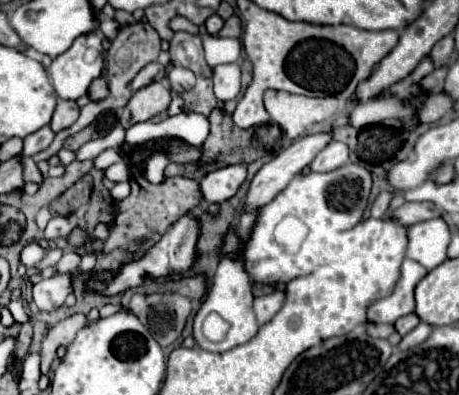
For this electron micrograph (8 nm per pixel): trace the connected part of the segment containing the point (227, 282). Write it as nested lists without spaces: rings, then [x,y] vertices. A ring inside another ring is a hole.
[[[227,253],[221,257],[221,263],[217,267],[217,273],[213,277],[213,287],[205,299],[205,303],[201,305],[201,309],[195,315],[195,323],[193,323],[193,337],[197,341],[197,345],[205,351],[215,351],[215,353],[223,353],[229,351],[241,343],[247,343],[251,337],[255,337],[259,325],[255,321],[255,313],[253,313],[253,293],[251,293],[251,277],[245,271],[245,263],[243,259],[237,257],[237,253]],[[209,313],[219,313],[227,323],[229,323],[229,331],[227,337],[221,343],[213,343],[209,339],[205,339],[205,335],[201,333],[201,323]]]

